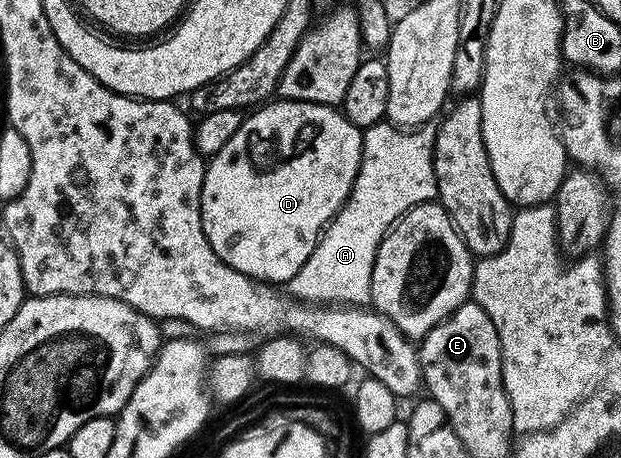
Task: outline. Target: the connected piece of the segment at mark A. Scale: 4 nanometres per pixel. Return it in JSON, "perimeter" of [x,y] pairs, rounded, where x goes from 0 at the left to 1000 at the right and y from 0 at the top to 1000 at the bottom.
{"perimeter":[[[628,264],[604,269],[585,286],[581,360],[568,395],[568,413],[552,452],[527,489],[504,544],[498,570],[478,587],[465,620],[473,651],[509,666],[591,666],[597,662],[596,607],[601,603],[602,566],[625,504],[636,493],[655,461],[680,443],[696,441],[705,428],[700,393],[700,288],[694,273],[662,284],[636,275]]]}

